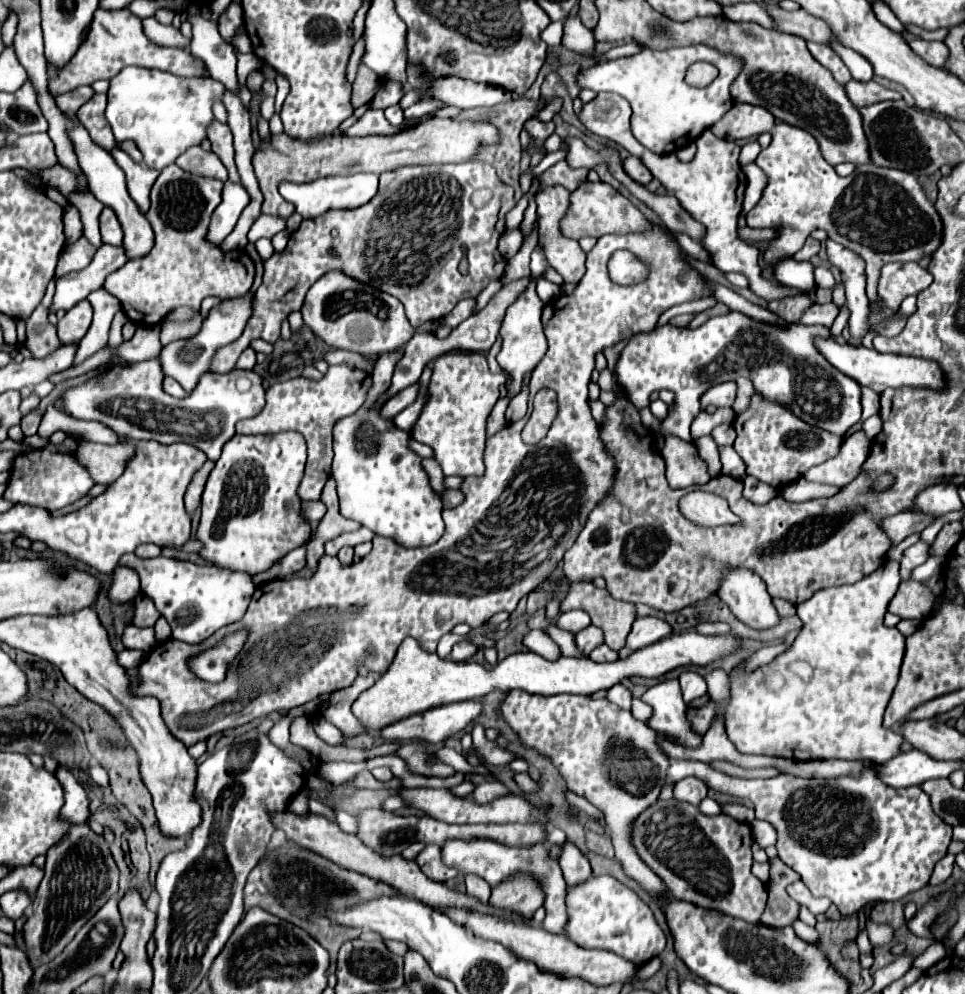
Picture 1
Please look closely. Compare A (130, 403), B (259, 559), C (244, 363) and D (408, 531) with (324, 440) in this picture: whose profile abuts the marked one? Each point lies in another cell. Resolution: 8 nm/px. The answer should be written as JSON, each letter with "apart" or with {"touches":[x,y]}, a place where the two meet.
{"A":{"touches":[254,415]},"B":{"touches":[281,432]},"C":"apart","D":{"touches":[346,417]}}

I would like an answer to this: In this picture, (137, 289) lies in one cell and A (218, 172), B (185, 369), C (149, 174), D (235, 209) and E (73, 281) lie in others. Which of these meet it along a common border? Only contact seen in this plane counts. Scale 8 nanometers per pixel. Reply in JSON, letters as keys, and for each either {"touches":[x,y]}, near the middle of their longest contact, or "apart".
{"A":{"touches":[198,174]},"B":{"touches":[236,297]},"C":{"touches":[150,191]},"D":{"touches":[211,218]},"E":{"touches":[113,271]}}

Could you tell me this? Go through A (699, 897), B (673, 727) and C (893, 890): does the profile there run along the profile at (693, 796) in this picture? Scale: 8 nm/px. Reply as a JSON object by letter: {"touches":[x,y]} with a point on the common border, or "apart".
{"A":{"touches":[685,801]},"B":"apart","C":{"touches":[697,779]}}

